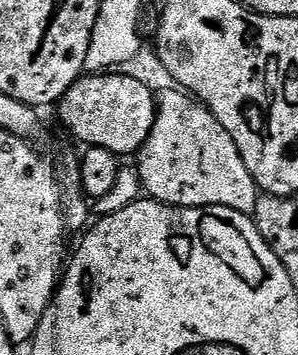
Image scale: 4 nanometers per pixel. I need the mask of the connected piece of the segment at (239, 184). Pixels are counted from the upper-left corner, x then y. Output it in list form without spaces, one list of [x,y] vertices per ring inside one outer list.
[[[179,88],[159,90],[154,127],[138,154],[143,192],[164,205],[205,209],[207,205],[230,207],[239,213],[255,214],[261,194],[256,180],[246,171],[242,155],[230,139],[230,131],[200,104]]]

